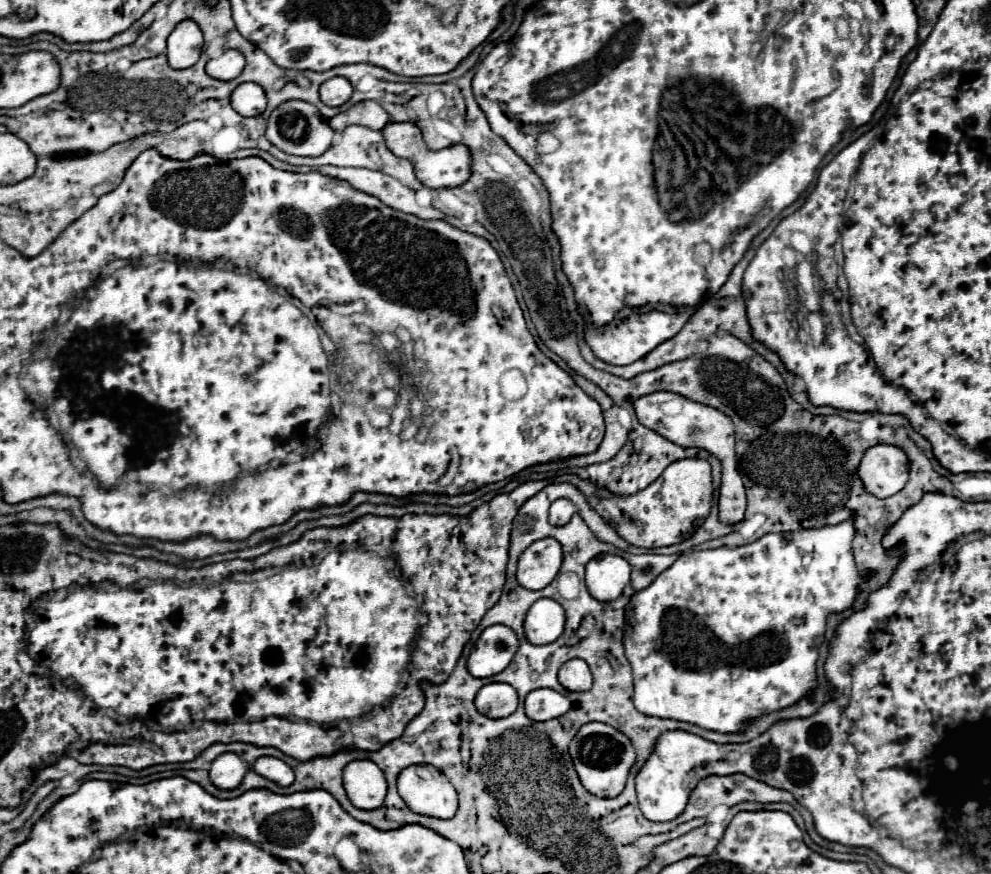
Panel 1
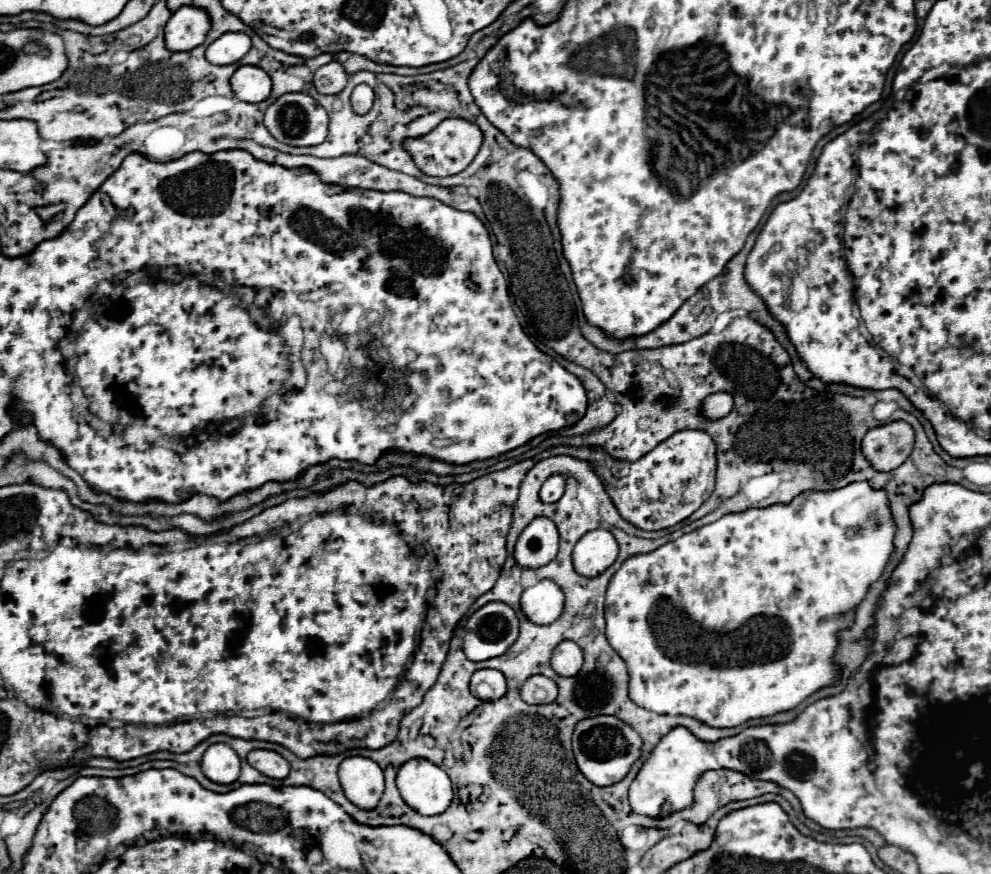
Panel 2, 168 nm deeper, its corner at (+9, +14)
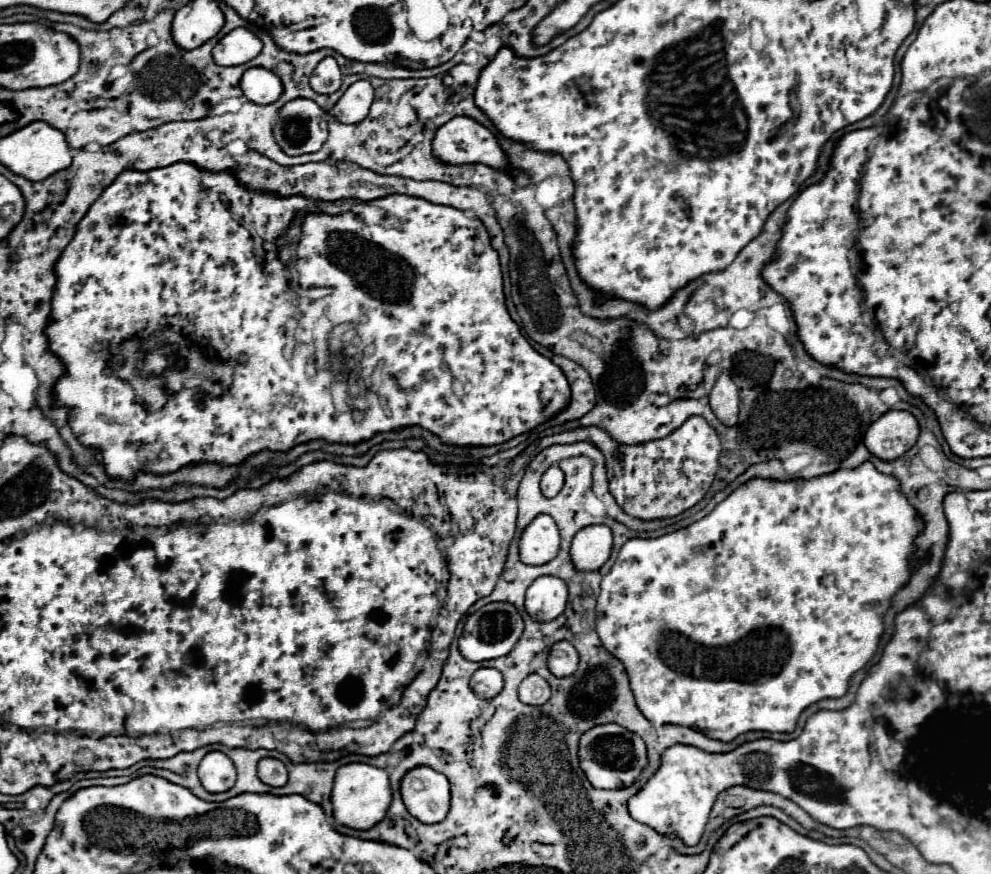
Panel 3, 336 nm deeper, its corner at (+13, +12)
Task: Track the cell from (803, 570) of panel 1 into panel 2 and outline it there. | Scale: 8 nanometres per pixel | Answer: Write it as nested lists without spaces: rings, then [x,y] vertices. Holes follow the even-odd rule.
[[[866,481],[850,483],[842,489],[828,493],[802,493],[788,505],[772,505],[766,509],[748,509],[744,513],[730,513],[722,519],[704,525],[692,533],[682,535],[676,541],[670,541],[658,547],[652,553],[630,557],[622,563],[620,571],[610,579],[606,591],[606,637],[614,651],[624,659],[630,675],[630,699],[654,713],[668,715],[688,715],[710,727],[738,727],[748,719],[768,717],[778,711],[794,709],[814,691],[828,687],[836,681],[840,673],[832,665],[832,655],[836,649],[836,631],[848,627],[854,621],[854,609],[866,595],[870,583],[874,583],[894,549],[894,521],[888,509],[888,499],[884,491],[874,491]],[[848,529],[854,529],[858,535],[848,537]]]

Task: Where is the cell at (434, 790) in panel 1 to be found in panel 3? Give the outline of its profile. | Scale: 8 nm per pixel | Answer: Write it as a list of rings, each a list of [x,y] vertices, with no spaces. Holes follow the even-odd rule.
[[[414,767],[402,779],[402,799],[406,809],[422,823],[440,823],[450,809],[448,779],[430,769]]]

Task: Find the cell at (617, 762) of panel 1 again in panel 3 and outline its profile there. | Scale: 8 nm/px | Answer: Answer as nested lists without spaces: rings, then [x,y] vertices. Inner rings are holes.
[[[608,723],[608,725],[598,725],[586,731],[580,739],[580,767],[584,769],[588,781],[596,789],[622,789],[630,787],[632,783],[638,781],[638,775],[648,763],[646,757],[646,745],[644,741],[626,731],[622,725]]]

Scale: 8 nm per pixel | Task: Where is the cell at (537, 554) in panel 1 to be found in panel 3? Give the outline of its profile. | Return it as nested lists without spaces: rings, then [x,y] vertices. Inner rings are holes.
[[[538,515],[520,537],[520,559],[528,565],[544,565],[558,555],[560,533],[550,515]]]

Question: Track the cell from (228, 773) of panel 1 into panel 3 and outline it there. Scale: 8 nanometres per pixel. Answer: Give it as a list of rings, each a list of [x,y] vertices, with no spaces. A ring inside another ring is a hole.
[[[212,751],[202,759],[198,767],[198,777],[206,791],[224,793],[230,787],[234,787],[236,769],[234,769],[234,763],[224,753]]]

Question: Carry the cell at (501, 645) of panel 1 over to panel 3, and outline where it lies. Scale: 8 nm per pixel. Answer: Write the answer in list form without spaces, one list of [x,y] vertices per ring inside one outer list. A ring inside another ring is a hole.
[[[490,603],[466,619],[464,633],[458,639],[458,647],[468,661],[496,659],[512,651],[516,641],[522,637],[522,631],[524,631],[524,621],[512,603]]]

